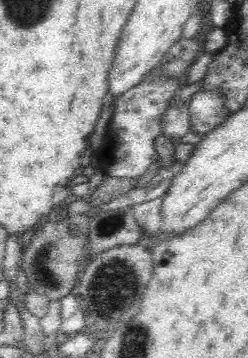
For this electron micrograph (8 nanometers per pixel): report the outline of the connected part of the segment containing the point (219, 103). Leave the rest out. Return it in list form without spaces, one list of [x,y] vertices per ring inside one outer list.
[[[196,92],[189,104],[190,128],[192,134],[208,135],[230,114],[223,107],[223,100],[215,92]]]

